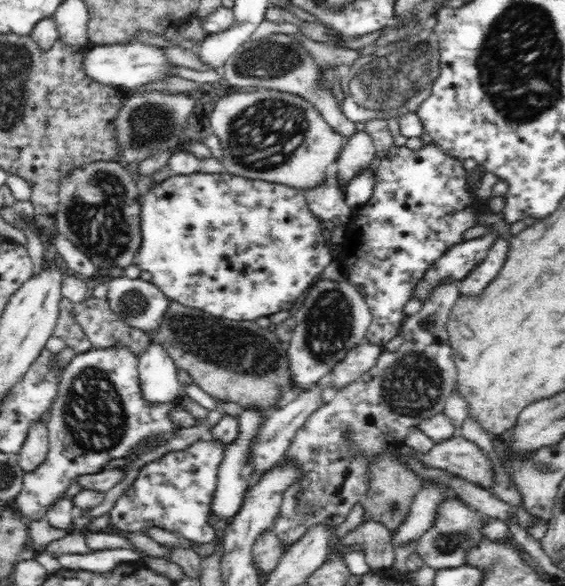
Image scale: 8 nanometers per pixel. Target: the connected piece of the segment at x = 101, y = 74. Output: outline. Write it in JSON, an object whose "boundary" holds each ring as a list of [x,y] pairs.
{"boundary":[[[135,42],[135,44],[119,43],[107,46],[91,45],[89,52],[86,53],[85,69],[86,74],[95,81],[115,88],[133,89],[149,82],[167,79],[169,72],[173,70],[173,64],[169,64],[163,48]]]}

